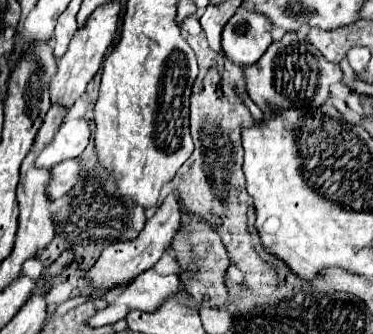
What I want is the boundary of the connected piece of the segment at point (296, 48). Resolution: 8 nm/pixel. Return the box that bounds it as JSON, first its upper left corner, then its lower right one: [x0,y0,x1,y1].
[243,32,341,110]

